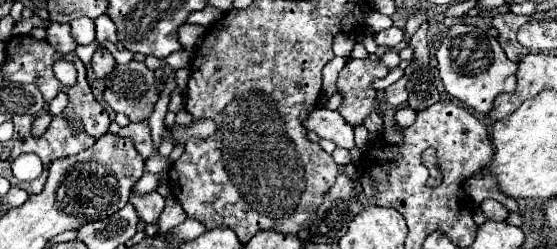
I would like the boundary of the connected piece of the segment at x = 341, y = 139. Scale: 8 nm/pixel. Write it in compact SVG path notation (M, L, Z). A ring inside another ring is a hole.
M325 107L315 108L304 120L306 130L314 130L320 138L332 140L336 146L352 148L354 146L354 128L335 110Z

